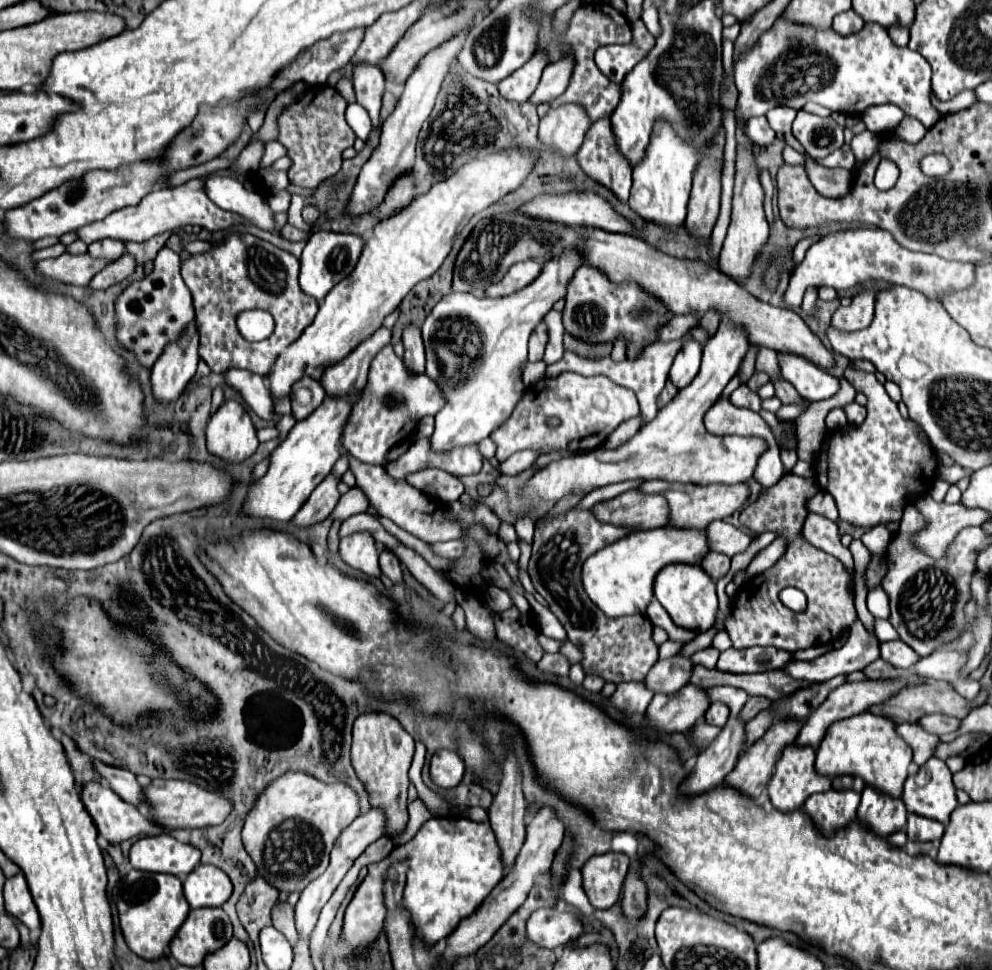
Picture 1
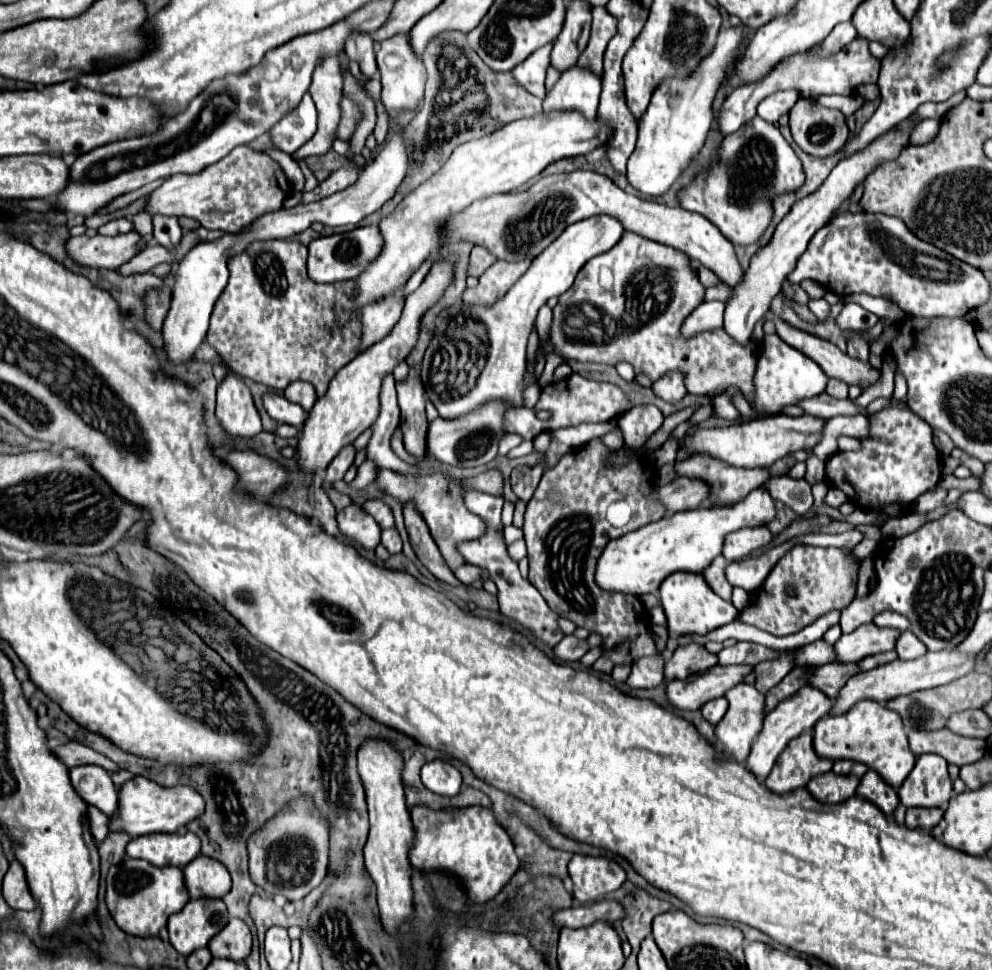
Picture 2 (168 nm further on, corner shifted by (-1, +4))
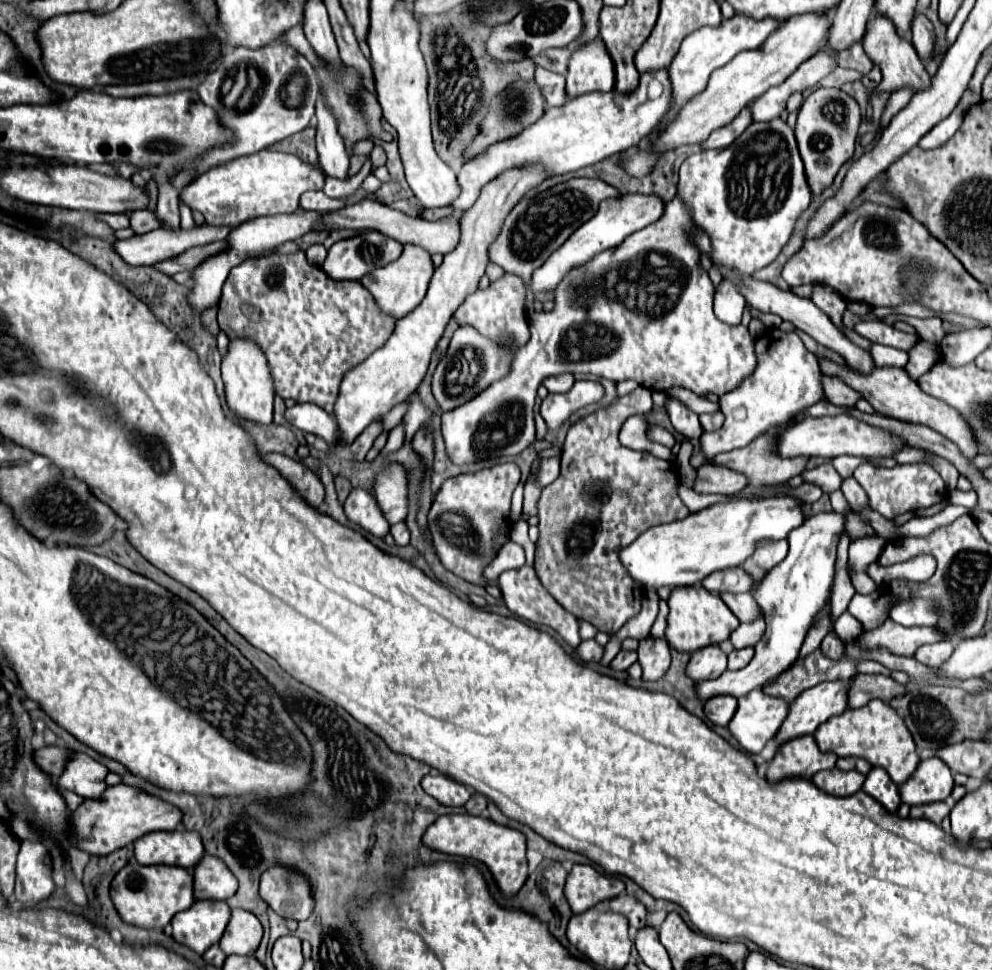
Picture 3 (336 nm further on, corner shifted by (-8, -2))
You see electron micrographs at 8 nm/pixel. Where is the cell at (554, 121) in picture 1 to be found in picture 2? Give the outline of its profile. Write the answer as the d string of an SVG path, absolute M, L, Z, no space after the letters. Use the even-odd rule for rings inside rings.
M572 67L562 73L558 83L544 99L544 113L580 111L586 119L596 119L600 79L590 71Z

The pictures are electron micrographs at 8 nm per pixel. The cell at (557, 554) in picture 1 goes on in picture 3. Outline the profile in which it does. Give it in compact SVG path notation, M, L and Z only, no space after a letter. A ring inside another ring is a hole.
M637 387L633 393L613 401L607 409L599 409L573 423L563 445L561 475L543 489L543 495L539 499L541 535L537 541L535 571L541 583L577 619L589 621L599 631L609 635L617 633L625 625L625 621L639 613L643 599L641 585L637 585L629 577L629 573L625 573L625 567L621 567L619 551L625 549L625 545L631 545L635 537L639 537L645 529L685 519L685 515L689 515L689 509L677 495L679 473L675 465L649 453L625 449L617 439L617 433L629 415L649 413L651 407L651 391L645 387Z

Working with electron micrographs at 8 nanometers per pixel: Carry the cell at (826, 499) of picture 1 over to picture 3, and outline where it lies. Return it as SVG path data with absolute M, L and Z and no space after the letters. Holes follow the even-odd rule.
M683 481L679 485L679 497L681 501L687 505L687 509L693 513L693 511L699 511L699 509L705 509L707 505L713 505L717 501L729 501L729 499L735 499L735 497L725 497L725 495L699 495L695 493L693 489L685 487Z

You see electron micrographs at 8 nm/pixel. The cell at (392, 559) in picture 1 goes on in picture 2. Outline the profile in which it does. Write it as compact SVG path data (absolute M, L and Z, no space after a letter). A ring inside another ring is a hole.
M394 527L382 531L382 545L388 549L390 555L396 555L402 551L402 541L400 541L400 535Z

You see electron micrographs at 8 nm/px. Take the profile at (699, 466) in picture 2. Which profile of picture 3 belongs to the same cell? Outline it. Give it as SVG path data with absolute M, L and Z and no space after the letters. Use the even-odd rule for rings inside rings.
M771 429L769 433L763 433L763 437L757 437L753 445L721 453L711 463L725 465L739 473L745 473L749 485L755 487L785 483L791 477L803 473L809 457L773 457L769 449L773 449L773 437L777 437L777 433L781 433L781 429Z

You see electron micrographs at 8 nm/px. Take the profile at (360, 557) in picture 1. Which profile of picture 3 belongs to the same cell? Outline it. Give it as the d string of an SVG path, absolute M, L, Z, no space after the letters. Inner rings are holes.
M355 487L349 493L345 501L345 515L349 517L351 523L361 525L363 529L377 537L385 537L389 533L389 523L385 521L381 507L377 505L377 499L361 487Z

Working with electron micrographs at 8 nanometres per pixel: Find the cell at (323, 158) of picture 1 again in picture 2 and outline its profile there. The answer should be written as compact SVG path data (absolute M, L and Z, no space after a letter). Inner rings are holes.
M342 97L340 101L340 111L342 111L342 117L340 117L340 123L338 123L338 131L336 131L336 137L342 139L342 141L350 141L350 137L354 135L356 131L356 125L358 121L362 119L362 111L360 107L350 99L350 97Z

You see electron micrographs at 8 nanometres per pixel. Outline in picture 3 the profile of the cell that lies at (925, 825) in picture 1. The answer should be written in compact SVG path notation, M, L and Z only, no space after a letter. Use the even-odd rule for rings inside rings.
M937 801L937 803L925 803L925 805L915 805L911 807L911 817L925 817L929 821L933 821L935 825L941 825L943 817L949 815L949 805L945 801Z

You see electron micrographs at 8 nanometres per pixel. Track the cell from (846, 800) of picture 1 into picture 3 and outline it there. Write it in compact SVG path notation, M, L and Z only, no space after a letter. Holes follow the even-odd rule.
M837 767L813 775L813 783L819 789L823 789L831 795L839 795L839 797L847 797L847 795L857 793L861 789L863 781L865 781L865 775L861 775L857 771L841 771Z

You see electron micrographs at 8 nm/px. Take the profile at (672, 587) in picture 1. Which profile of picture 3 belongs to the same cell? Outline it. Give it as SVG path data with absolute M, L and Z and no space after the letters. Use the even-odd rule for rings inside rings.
M701 585L673 589L669 603L671 605L669 605L669 615L667 615L665 639L675 651L695 653L701 647L717 645L729 639L729 635L739 627L739 619L729 611L729 607L721 601L721 597L715 593L709 593Z

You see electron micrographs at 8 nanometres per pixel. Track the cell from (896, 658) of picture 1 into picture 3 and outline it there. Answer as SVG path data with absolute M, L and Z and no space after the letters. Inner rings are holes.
M941 641L941 643L933 643L933 645L923 645L921 649L917 649L915 657L929 665L929 667L937 667L943 665L953 653L953 645L949 641Z

